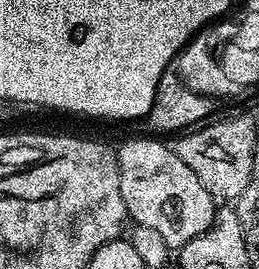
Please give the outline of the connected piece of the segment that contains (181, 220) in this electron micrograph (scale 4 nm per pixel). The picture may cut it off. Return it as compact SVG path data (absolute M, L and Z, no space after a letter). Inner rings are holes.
M135 137L132 141L125 142L123 146L118 146L121 199L125 199L128 218L135 225L153 227L162 236L167 246L178 251L185 243L189 243L189 239L201 235L215 224L217 201L201 183L201 179L197 179L197 175L193 175L192 169L185 164L185 159L181 159L175 154L175 150L170 144L166 145L163 142L166 140L151 137Z

